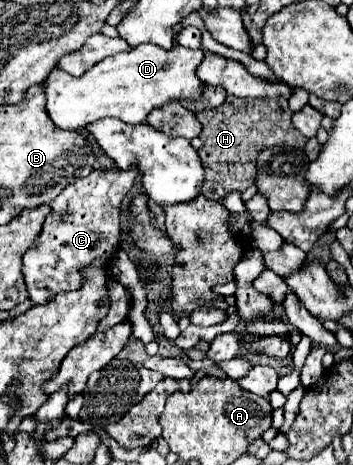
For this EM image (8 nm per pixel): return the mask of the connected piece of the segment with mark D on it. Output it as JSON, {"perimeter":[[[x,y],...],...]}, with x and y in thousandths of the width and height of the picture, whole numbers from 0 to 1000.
{"perimeter":[[[394,95],[365,112],[292,125],[224,168],[156,146],[122,181],[133,202],[133,245],[150,267],[178,280],[229,280],[241,267],[303,249],[337,254],[360,267],[399,267],[411,262],[411,249],[433,232],[467,224],[467,215],[558,215],[569,206],[575,176],[552,163],[569,125],[575,108],[535,108],[513,99],[462,108],[439,95]]]}

